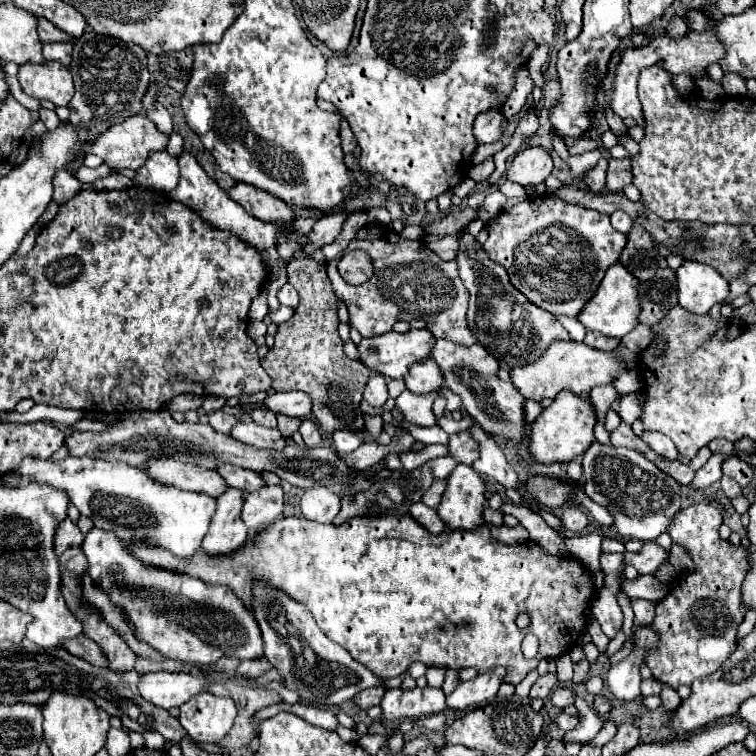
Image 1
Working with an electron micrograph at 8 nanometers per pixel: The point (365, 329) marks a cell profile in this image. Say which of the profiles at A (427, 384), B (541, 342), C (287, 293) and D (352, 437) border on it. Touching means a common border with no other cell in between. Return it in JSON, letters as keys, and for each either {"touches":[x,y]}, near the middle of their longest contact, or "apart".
{"A":"apart","B":{"touches":[467,300]},"C":"apart","D":"apart"}

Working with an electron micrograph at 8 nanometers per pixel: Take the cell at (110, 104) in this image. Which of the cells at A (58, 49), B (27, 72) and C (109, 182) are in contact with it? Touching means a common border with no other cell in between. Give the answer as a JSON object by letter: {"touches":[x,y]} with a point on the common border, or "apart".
{"A":{"touches":[71,54]},"B":{"touches":[73,84]},"C":"apart"}

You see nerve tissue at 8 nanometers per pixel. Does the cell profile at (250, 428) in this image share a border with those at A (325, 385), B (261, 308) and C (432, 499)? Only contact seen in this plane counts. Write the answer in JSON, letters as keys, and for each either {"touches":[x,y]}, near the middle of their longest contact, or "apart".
{"A":"apart","B":"apart","C":"apart"}

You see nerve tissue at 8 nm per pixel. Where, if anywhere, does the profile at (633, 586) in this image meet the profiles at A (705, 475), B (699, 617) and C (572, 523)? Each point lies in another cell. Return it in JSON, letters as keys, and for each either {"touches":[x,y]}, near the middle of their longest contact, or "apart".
{"A":"apart","B":{"touches":[664,596]},"C":"apart"}

